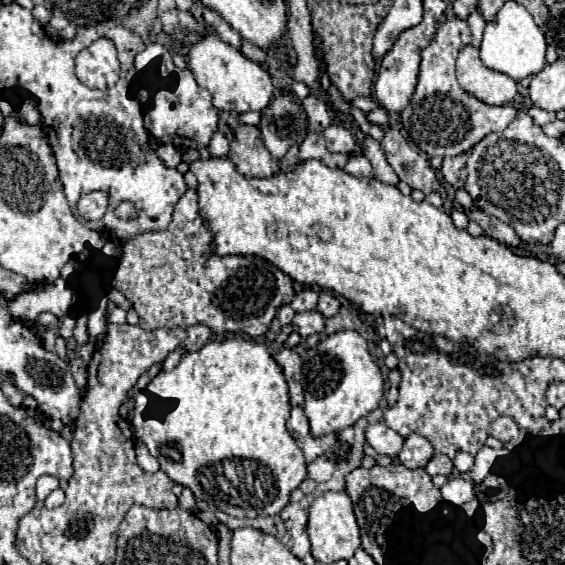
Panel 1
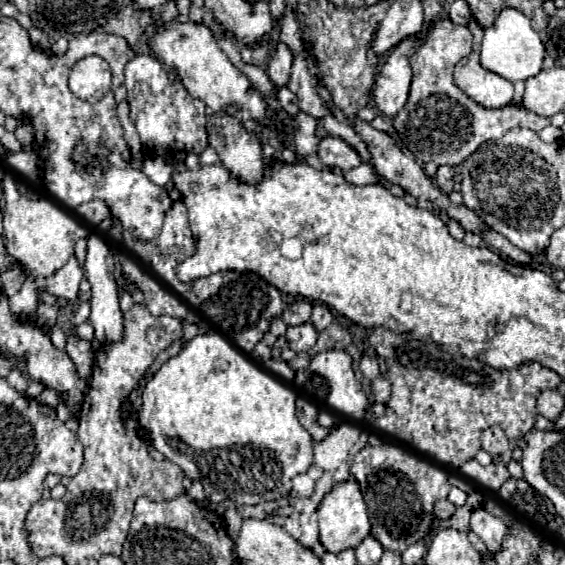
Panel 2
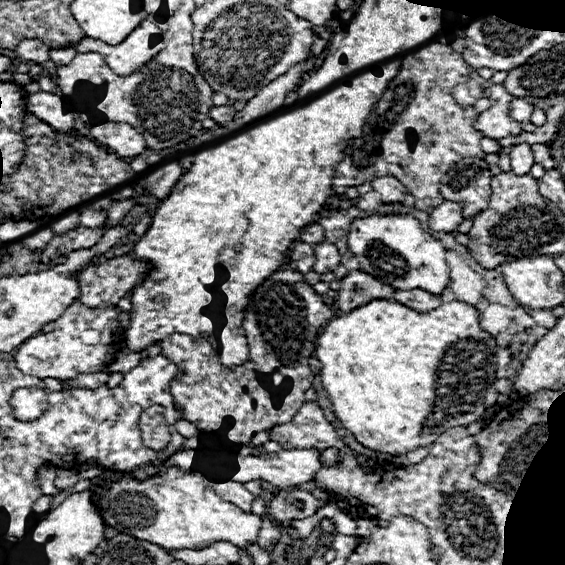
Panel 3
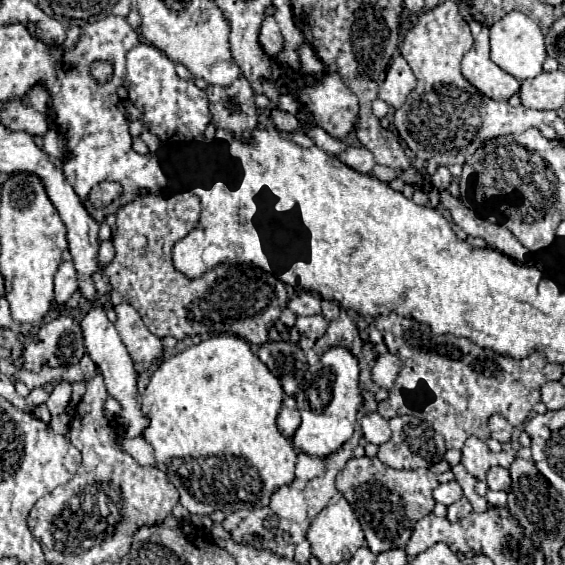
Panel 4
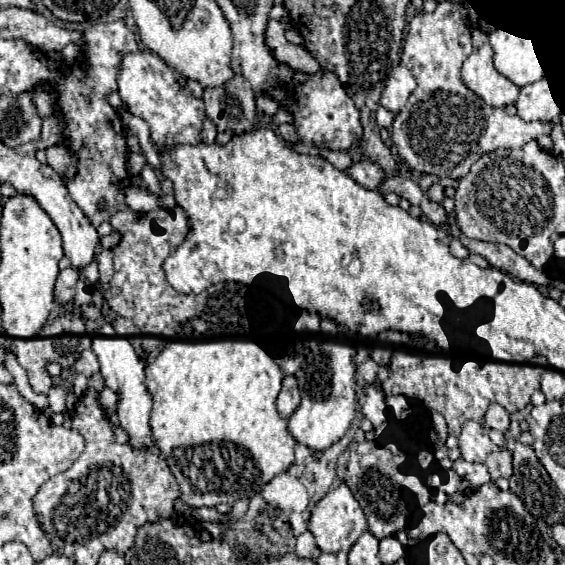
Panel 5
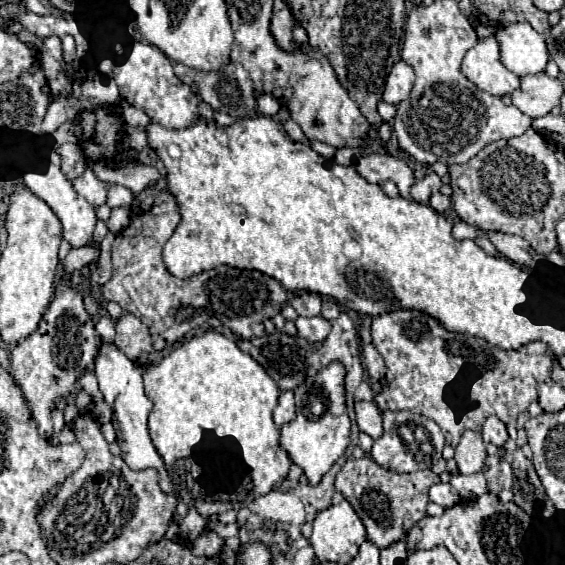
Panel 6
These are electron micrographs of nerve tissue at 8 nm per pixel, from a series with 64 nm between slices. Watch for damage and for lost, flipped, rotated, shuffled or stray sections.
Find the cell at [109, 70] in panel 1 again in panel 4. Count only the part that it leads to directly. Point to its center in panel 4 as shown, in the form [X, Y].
[102, 72]

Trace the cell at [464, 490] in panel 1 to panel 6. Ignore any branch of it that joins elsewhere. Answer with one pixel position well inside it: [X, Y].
[444, 495]

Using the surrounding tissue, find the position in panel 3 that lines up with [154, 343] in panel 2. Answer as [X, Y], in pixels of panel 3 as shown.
[319, 426]

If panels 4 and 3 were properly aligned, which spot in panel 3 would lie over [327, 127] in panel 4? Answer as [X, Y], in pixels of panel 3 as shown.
[134, 192]

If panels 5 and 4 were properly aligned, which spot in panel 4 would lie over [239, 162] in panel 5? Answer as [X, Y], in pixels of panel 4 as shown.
[240, 150]

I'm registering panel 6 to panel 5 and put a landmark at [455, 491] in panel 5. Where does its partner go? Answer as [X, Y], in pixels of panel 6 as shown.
[454, 504]

